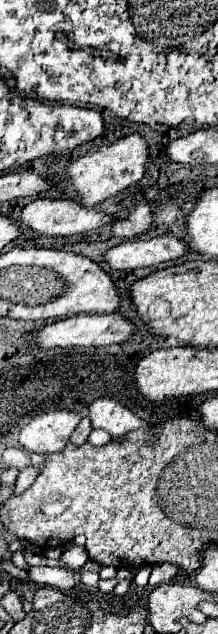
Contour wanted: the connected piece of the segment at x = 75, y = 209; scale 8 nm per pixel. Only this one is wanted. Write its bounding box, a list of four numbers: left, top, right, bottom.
[18,200,114,236]

